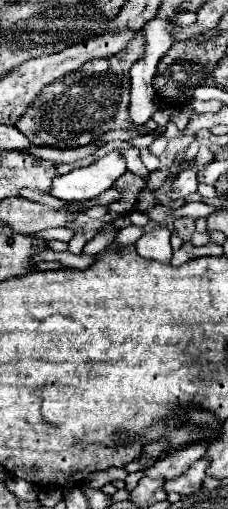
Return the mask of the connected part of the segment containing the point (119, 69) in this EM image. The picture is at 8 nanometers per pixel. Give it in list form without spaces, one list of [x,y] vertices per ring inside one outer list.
[[[138,30],[138,32],[128,40],[124,52],[118,52],[118,54],[108,56],[108,58],[104,58],[104,60],[90,60],[90,62],[86,62],[82,68],[78,68],[78,70],[66,74],[64,78],[60,78],[58,82],[52,82],[50,86],[44,86],[44,88],[40,90],[38,98],[34,98],[34,102],[26,108],[26,112],[22,114],[22,118],[16,122],[16,128],[18,128],[34,146],[54,146],[54,148],[78,148],[78,146],[88,146],[88,144],[92,144],[98,136],[102,136],[104,132],[118,130],[118,128],[132,128],[132,126],[130,126],[130,118],[128,118],[128,104],[130,104],[130,74],[128,74],[128,70],[132,68],[134,62],[138,62],[138,60],[144,56],[144,48],[146,48],[146,32],[144,32],[144,30]]]

